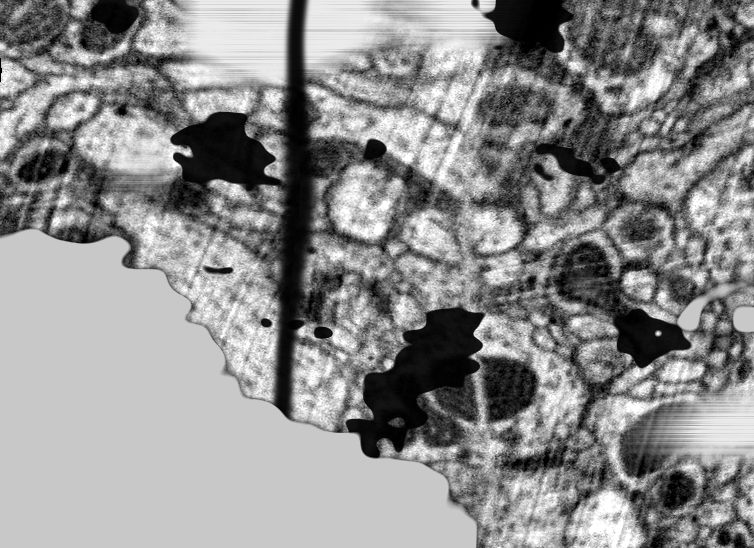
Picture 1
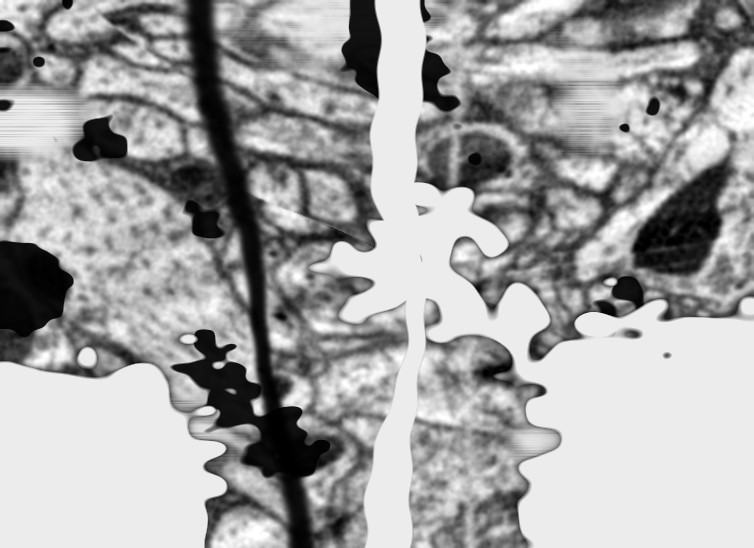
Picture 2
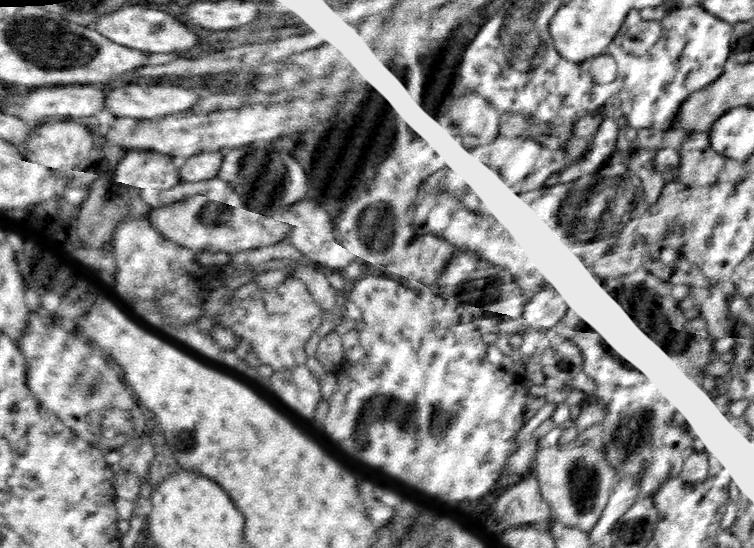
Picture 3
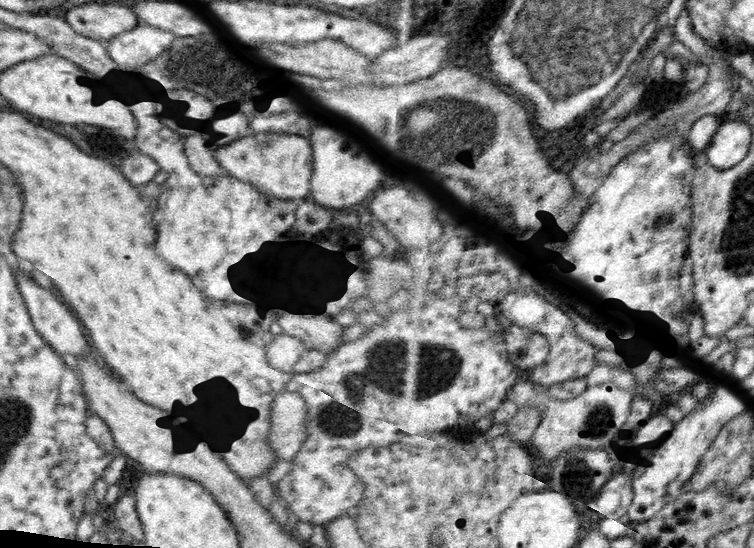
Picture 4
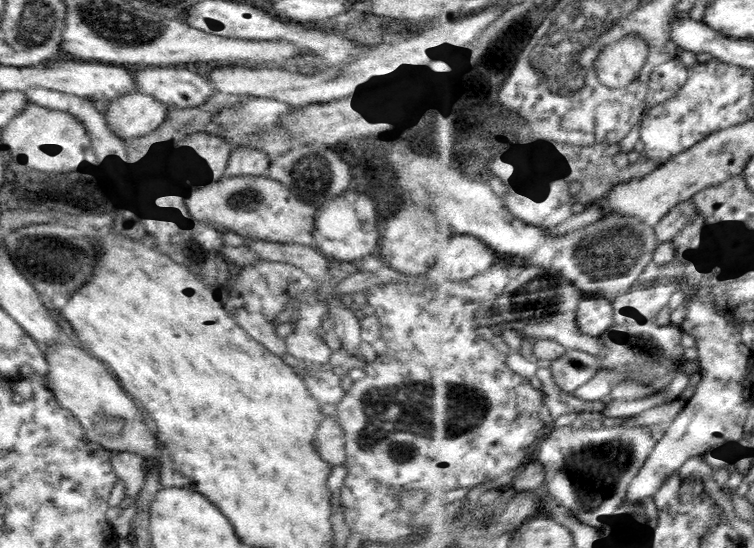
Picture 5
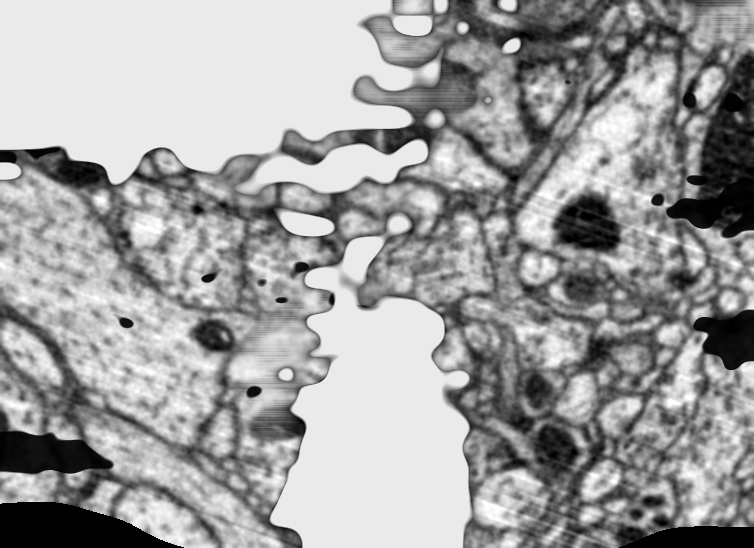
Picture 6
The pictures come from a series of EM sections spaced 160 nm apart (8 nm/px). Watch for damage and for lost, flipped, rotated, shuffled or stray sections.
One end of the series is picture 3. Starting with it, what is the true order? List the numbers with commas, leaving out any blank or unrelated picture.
3, 5, 1, 4, 6, 2

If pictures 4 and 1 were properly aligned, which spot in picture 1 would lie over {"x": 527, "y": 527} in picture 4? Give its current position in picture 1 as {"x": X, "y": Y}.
{"x": 599, "y": 525}

